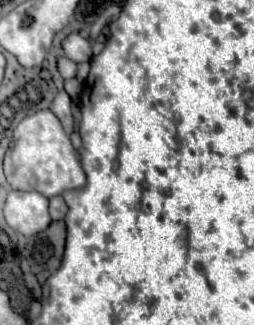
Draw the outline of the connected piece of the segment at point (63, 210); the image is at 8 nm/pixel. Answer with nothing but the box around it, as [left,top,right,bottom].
[50,197,68,221]

